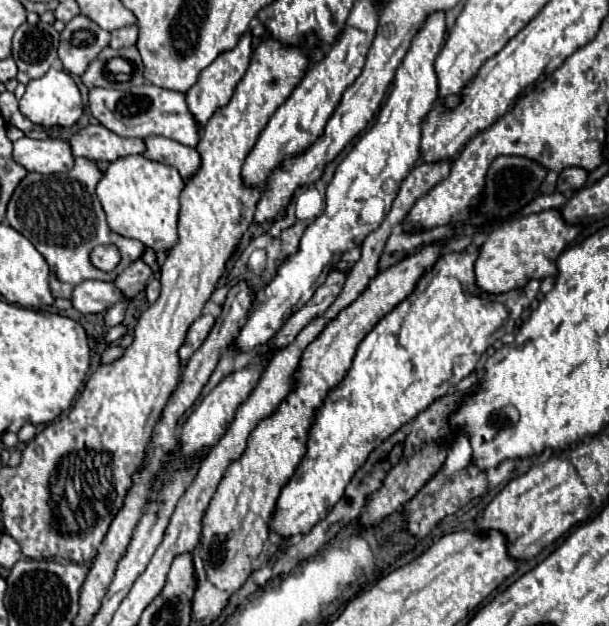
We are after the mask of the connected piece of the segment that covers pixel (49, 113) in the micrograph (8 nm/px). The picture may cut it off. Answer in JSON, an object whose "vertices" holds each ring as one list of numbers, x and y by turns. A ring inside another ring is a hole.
{"vertices":[[51,68,43,78,31,80,27,84,23,98,19,100,19,110,25,118,29,118,31,122,41,124,41,126,53,126,53,124,73,126,83,114,83,102,81,102,81,94,79,94,77,84,73,82,73,78,65,70]]}

